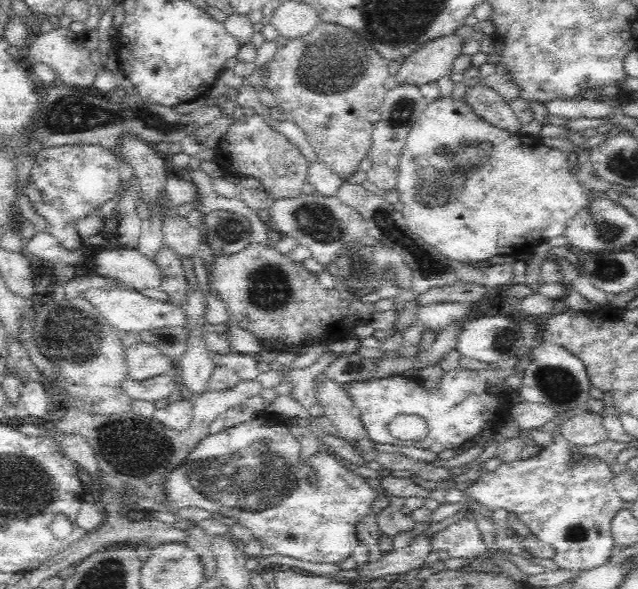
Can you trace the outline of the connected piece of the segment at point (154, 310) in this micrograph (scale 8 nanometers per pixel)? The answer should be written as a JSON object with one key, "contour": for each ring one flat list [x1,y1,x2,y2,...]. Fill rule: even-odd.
{"contour":[[126,287,107,290,101,288,90,289,81,295,99,310,105,323,111,324,111,327,114,327,119,332,143,333,143,331,163,329,163,327,182,327,182,313,171,301,161,302,147,297,143,293,137,292,137,290,131,290]]}

